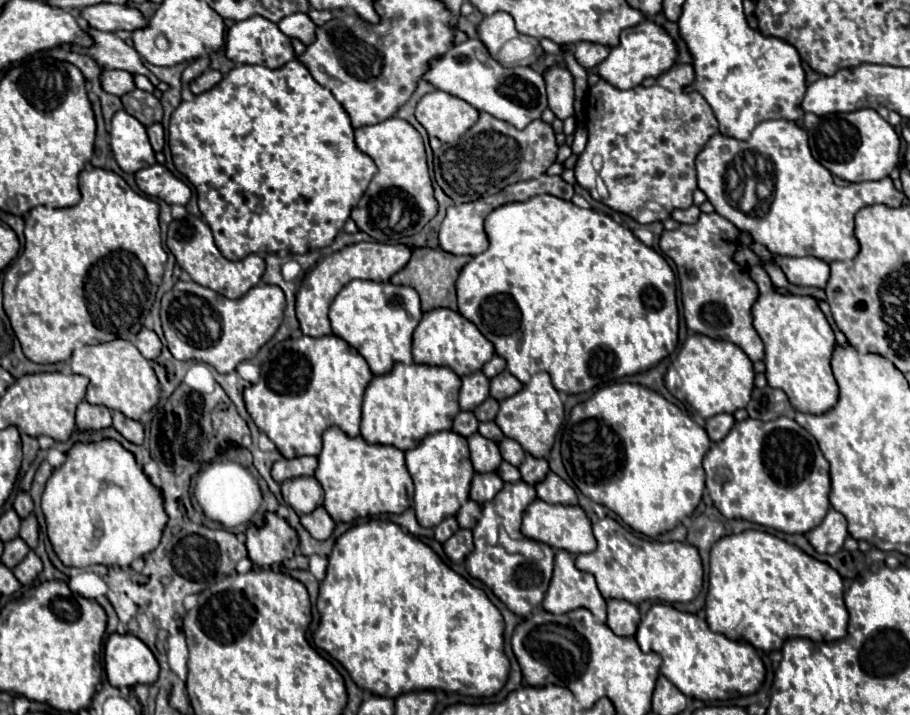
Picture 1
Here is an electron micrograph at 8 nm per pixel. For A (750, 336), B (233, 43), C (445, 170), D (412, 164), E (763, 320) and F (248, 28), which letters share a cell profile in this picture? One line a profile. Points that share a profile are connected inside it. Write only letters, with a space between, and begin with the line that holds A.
A
B F
C
D
E

